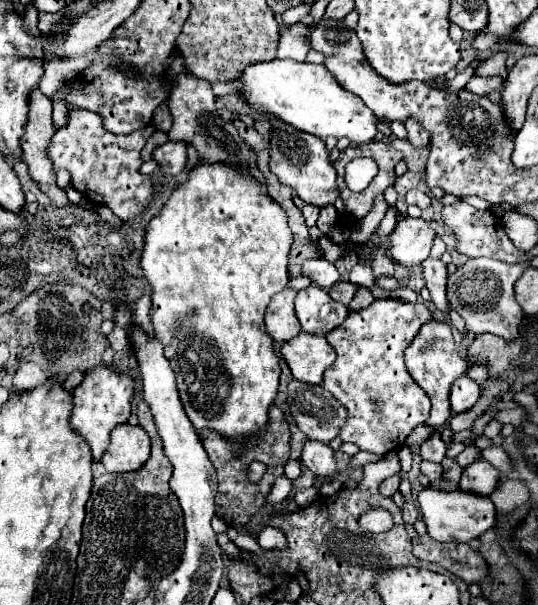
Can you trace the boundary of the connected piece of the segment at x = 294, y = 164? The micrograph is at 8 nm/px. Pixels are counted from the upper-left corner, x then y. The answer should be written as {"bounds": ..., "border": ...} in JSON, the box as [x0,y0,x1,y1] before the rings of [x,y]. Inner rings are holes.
{"bounds":[269,118,339,206],"border":[[[271,118],[271,140],[269,140],[269,170],[277,176],[277,180],[285,186],[291,186],[299,198],[303,198],[307,204],[313,206],[327,206],[333,204],[339,196],[339,190],[335,188],[335,168],[329,162],[329,150],[325,148],[325,142],[313,134],[299,132],[287,126],[279,118]]]}

